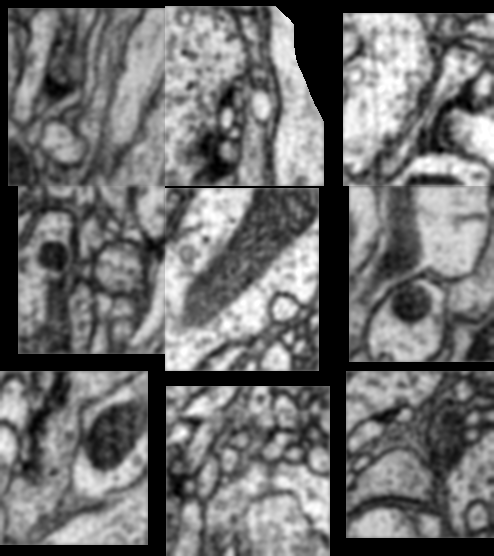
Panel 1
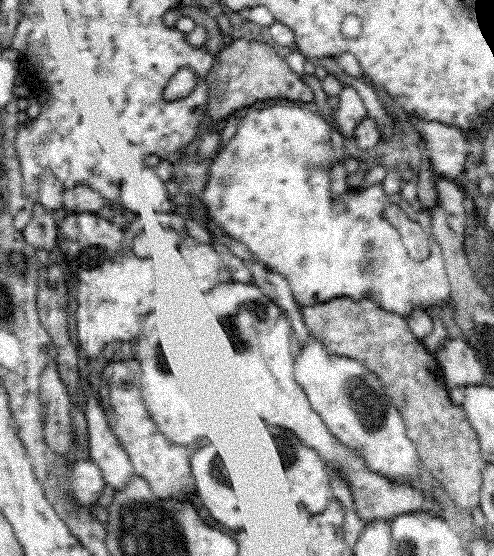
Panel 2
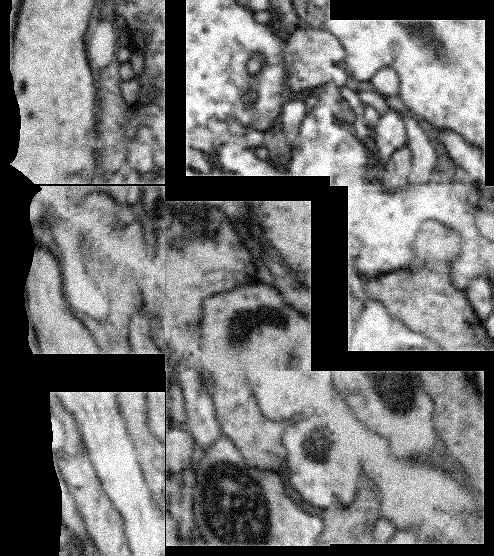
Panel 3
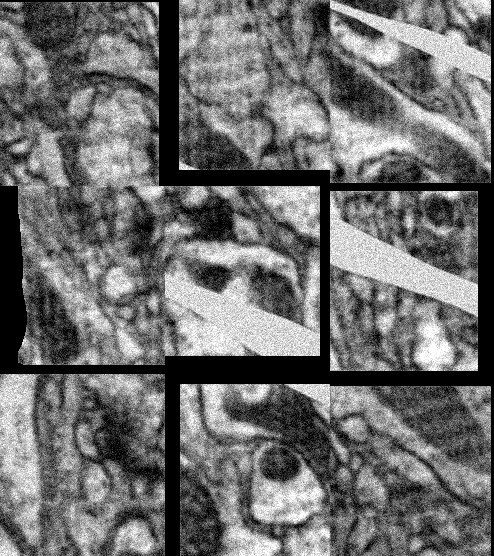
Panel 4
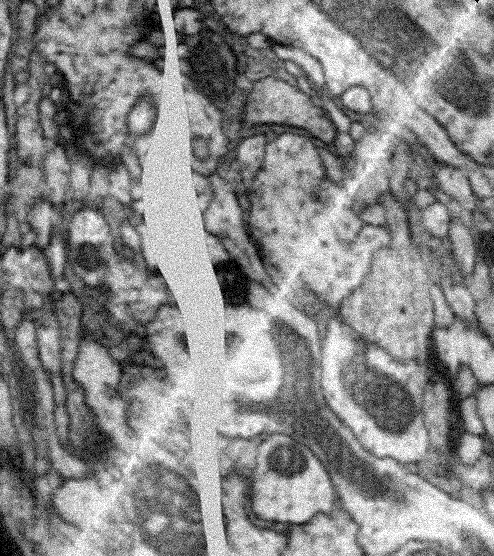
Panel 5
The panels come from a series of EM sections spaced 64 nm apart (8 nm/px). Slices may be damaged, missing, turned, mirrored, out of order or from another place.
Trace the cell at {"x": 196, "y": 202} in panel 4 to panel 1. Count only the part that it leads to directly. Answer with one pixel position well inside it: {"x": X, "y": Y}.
{"x": 481, "y": 88}

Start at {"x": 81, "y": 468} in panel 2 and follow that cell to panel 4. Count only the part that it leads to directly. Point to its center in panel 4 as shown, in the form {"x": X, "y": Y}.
{"x": 119, "y": 284}

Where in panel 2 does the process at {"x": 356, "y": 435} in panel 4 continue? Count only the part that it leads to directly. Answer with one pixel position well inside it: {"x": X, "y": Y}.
{"x": 350, "y": 66}

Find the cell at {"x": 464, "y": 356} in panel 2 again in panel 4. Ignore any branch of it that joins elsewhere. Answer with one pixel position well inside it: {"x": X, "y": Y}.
{"x": 293, "y": 108}

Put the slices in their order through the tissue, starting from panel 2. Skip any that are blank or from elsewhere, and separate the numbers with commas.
2, 3, 1, 5, 4

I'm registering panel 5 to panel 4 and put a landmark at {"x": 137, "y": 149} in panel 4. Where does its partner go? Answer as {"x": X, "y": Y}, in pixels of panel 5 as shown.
{"x": 309, "y": 199}

